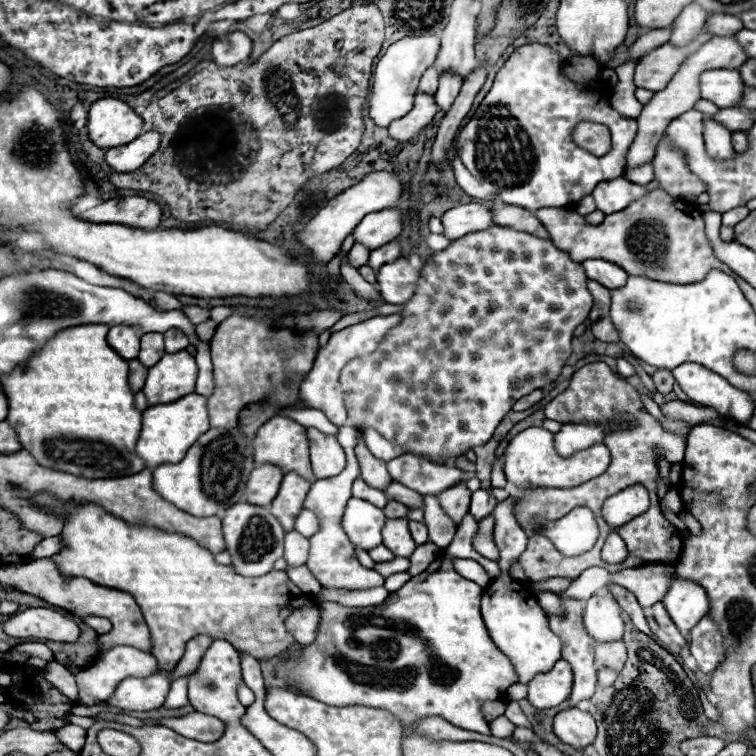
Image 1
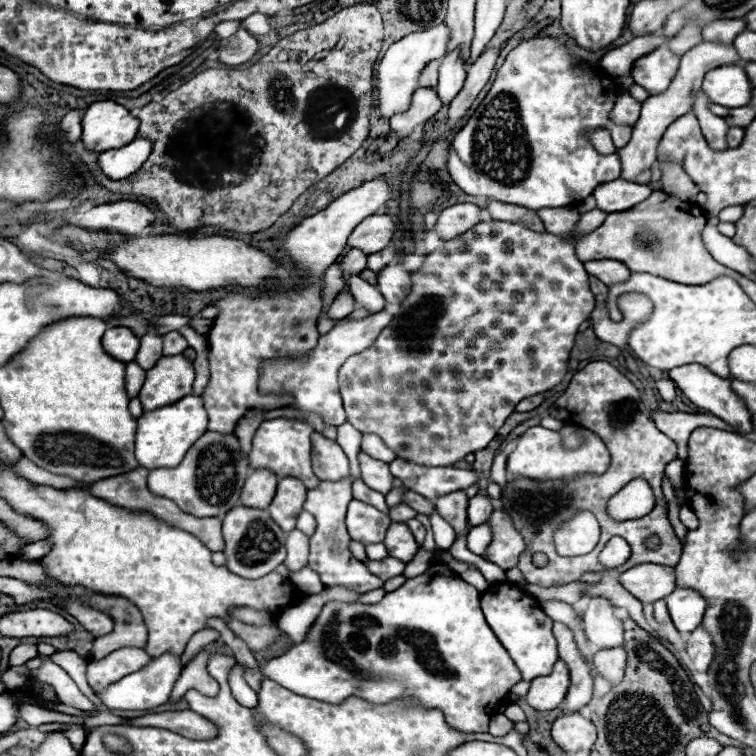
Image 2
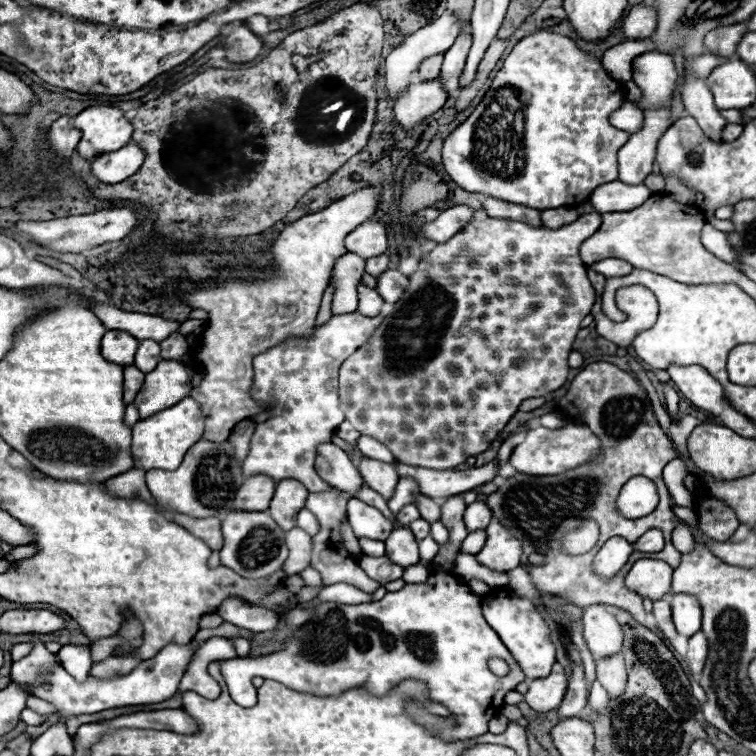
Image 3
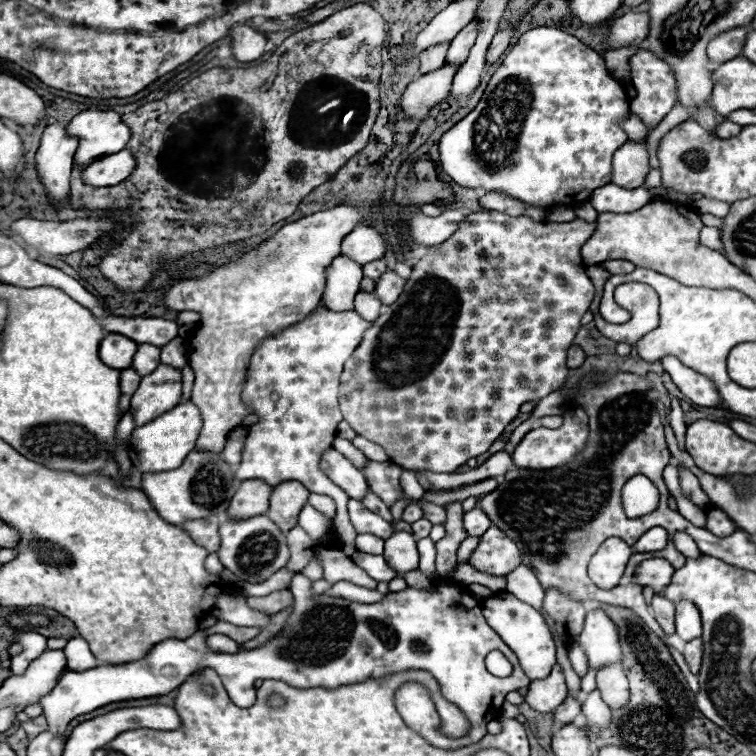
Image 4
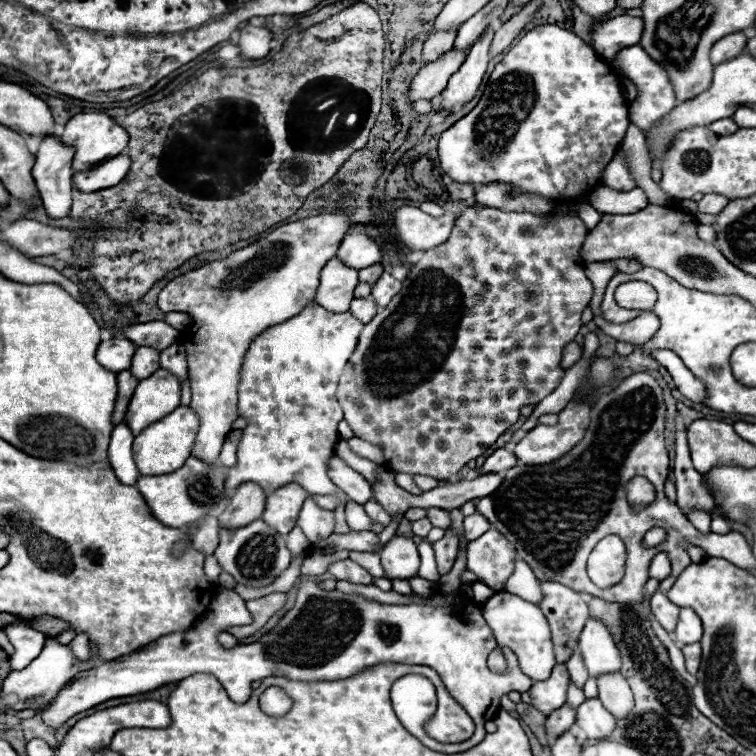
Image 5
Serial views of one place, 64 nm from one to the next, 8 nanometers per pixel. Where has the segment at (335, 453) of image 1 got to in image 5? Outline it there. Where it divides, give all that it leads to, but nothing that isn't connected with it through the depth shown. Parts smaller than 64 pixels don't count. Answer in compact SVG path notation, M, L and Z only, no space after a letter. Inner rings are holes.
M332 454L328 460L328 476L332 478L332 482L338 488L342 488L348 494L350 500L364 504L368 498L372 498L370 482L364 480L362 474L358 474L350 466L346 466L336 454Z

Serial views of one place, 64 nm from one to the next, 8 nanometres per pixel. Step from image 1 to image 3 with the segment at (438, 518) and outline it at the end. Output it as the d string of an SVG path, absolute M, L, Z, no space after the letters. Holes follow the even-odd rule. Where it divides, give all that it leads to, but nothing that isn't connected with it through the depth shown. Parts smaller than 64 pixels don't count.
M438 520L438 522L432 522L432 538L438 542L438 544L446 544L450 540L450 534L448 534L448 528Z

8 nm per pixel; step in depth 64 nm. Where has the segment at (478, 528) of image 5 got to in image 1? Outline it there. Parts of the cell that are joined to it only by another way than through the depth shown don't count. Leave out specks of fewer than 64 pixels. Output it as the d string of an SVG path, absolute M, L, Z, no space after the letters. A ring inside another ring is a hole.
M476 490L476 492L472 492L472 502L470 502L470 514L472 516L476 516L478 520L480 518L484 518L484 516L488 516L492 510L494 510L494 506L496 506L496 498L490 494L490 490Z

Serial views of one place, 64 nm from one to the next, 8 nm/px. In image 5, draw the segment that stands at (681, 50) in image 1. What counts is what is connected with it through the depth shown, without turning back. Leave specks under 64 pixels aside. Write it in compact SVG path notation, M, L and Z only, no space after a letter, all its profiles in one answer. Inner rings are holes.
M628 46L628 50L618 52L618 66L624 70L626 78L632 80L638 88L636 100L630 102L630 122L636 124L642 130L650 130L658 120L662 120L670 110L676 108L676 94L672 88L672 82L658 62L654 62L640 46Z

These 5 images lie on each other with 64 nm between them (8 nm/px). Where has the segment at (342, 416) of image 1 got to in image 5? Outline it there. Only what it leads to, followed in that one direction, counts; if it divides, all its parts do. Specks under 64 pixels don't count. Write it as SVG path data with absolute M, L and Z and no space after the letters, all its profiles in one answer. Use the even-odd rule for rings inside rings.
M310 304L298 314L298 318L276 324L268 332L254 338L250 350L246 352L242 380L238 386L238 412L242 418L248 418L248 426L244 428L240 440L238 464L228 470L228 490L238 488L242 482L256 482L264 486L266 492L272 492L288 482L298 482L310 496L338 496L340 504L336 508L334 532L350 532L344 516L348 496L328 478L326 462L334 454L334 444L340 440L336 430L338 422L342 420L342 408L336 398L338 378L354 352L364 326L366 324L362 324L350 312L334 314L318 304Z

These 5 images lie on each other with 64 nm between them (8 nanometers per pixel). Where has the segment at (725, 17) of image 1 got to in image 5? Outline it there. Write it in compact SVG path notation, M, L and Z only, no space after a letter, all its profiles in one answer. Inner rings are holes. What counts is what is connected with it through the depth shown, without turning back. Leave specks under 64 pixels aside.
M732 32L732 34L720 38L718 42L712 44L712 50L710 50L712 64L716 66L716 64L722 64L726 60L736 58L738 54L744 52L746 42L748 42L748 38L744 36L744 32Z

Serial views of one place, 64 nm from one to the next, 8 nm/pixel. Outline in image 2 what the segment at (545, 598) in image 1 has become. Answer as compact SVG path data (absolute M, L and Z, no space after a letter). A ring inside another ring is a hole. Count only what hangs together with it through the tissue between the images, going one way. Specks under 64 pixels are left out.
M546 600L546 602L542 602L542 610L544 610L554 622L562 622L562 624L566 624L566 626L570 626L570 628L574 630L576 640L578 640L578 646L580 646L582 654L586 656L586 660L590 662L592 656L594 656L594 652L592 652L592 646L586 644L588 640L586 640L586 636L584 636L584 632L582 632L582 624L578 622L576 614L572 612L572 606L568 606L566 602L558 602L558 600Z

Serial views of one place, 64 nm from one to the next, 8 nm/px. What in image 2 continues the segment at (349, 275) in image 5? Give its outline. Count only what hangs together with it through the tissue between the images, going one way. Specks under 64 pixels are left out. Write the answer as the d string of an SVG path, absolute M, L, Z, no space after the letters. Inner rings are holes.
M352 248L346 254L346 258L342 260L342 272L344 272L344 276L348 276L348 274L360 274L360 270L364 270L364 268L366 268L366 254L362 250L358 250L358 248ZM344 290L342 294L336 296L334 304L330 306L330 310L328 310L328 318L330 318L330 320L340 320L340 318L348 316L352 310L354 310L354 298L352 298L350 290Z

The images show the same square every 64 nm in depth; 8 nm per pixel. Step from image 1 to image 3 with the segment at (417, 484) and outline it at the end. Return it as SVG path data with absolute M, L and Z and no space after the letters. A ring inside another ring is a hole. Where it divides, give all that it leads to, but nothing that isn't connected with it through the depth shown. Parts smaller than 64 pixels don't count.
M394 462L394 468L400 478L412 478L418 484L420 494L434 500L474 490L494 480L494 476L498 474L496 462L470 470L424 470L420 466L408 466L402 462Z

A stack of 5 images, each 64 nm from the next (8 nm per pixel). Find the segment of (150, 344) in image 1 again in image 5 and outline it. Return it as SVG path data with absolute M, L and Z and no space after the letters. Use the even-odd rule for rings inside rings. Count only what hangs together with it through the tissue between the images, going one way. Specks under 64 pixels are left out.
M140 346L132 358L132 366L130 366L130 372L138 378L138 380L144 380L148 378L150 374L154 374L160 364L158 364L158 350L150 348L150 346Z

